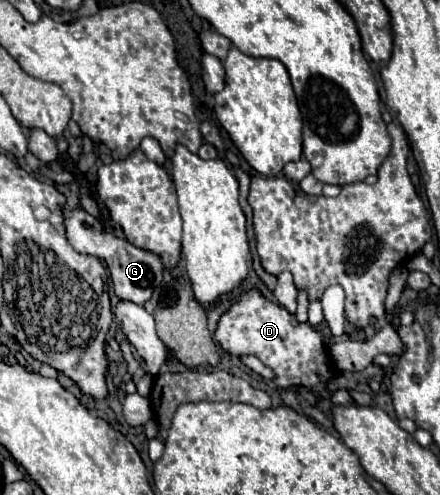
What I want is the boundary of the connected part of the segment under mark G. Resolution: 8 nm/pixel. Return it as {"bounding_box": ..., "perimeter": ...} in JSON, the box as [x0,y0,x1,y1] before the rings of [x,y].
{"bounding_box":[65,209,163,305],"perimeter":[[[75,209],[65,219],[65,227],[67,227],[67,239],[75,251],[95,255],[107,263],[109,273],[111,273],[111,281],[113,281],[113,291],[119,299],[133,301],[137,305],[145,305],[149,301],[155,281],[163,279],[163,263],[161,263],[159,255],[155,255],[153,251],[139,249],[139,247],[131,245],[129,241],[115,237],[113,233],[107,233],[101,227],[101,221],[83,209]]]}

